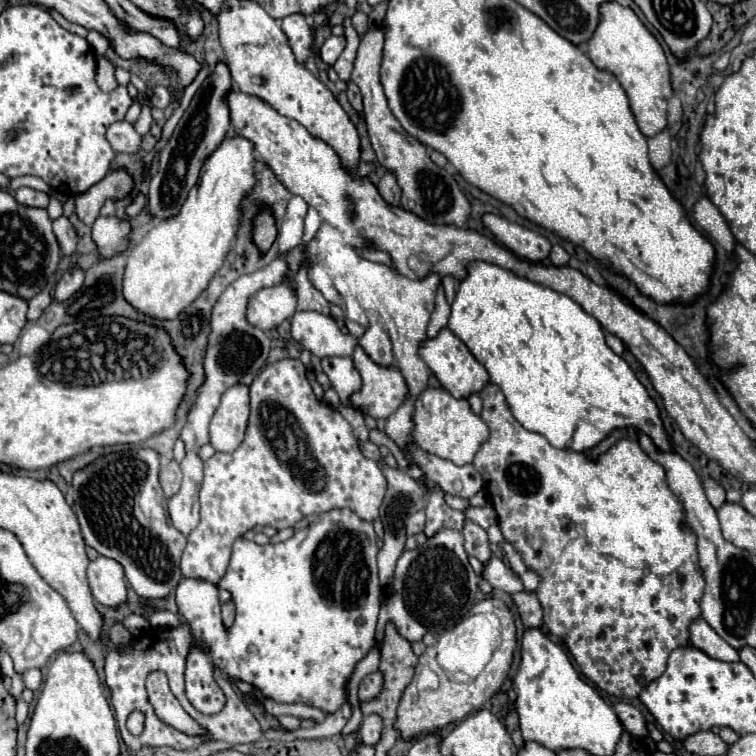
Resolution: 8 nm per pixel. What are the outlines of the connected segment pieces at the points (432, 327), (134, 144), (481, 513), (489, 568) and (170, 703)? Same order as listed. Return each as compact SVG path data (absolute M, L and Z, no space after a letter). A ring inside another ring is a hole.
M440 284L438 292L436 292L436 308L434 308L432 318L430 318L430 324L428 324L428 338L436 336L436 332L440 332L440 328L446 326L448 316L450 316L450 304L446 302L446 298L444 298L444 288L442 288L442 284Z
M116 122L108 128L106 132L108 142L112 144L112 148L116 152L124 152L124 154L136 154L140 152L140 142L142 136L134 130L134 126L130 122Z
M488 504L488 506L484 506L484 508L474 508L474 506L470 506L464 514L466 514L472 522L480 524L484 530L488 530L492 524L496 524L496 522L498 522L496 510L494 510L490 504Z
M492 556L492 558L484 564L482 578L484 578L492 588L500 588L502 592L514 594L514 592L524 590L524 586L522 586L522 582L520 582L518 574L514 574L512 568L510 568L504 560L500 560L500 558L496 558L496 556Z
M160 670L150 672L146 678L146 690L148 690L148 700L154 706L154 712L162 722L166 722L168 726L172 726L178 732L184 732L188 736L206 734L206 728L198 726L198 722L184 712L184 708L180 706L176 696L170 692L168 678L164 672L160 672Z

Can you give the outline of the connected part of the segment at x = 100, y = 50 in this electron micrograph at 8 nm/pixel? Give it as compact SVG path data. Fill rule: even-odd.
M90 30L90 34L86 36L86 40L96 50L96 54L106 54L106 50L110 48L110 40L106 36L102 36L100 32L96 32L96 30Z

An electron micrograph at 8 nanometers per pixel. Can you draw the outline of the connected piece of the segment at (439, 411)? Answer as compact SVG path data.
M426 388L414 406L414 438L422 450L462 466L470 464L478 448L488 440L488 426L472 412L466 398L454 398L444 388Z

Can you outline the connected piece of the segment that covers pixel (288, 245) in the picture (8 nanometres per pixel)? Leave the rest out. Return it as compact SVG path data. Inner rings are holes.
M292 196L286 208L286 216L282 220L282 228L278 232L278 254L286 254L302 240L302 226L306 216L308 204L300 196Z

